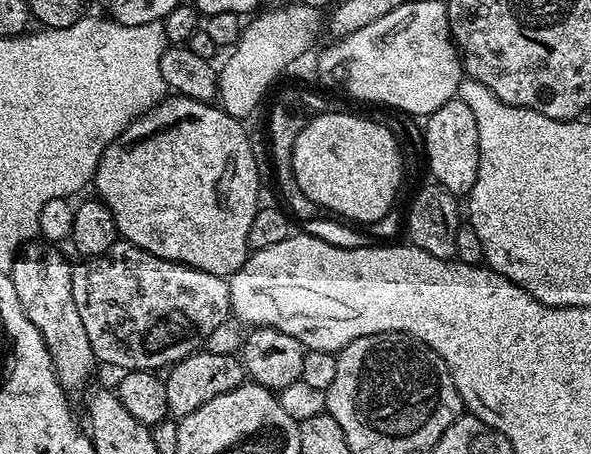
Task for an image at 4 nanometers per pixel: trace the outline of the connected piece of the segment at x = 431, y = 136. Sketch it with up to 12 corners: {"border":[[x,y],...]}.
{"border":[[453,98],[424,119],[432,181],[467,196],[479,124]]}

